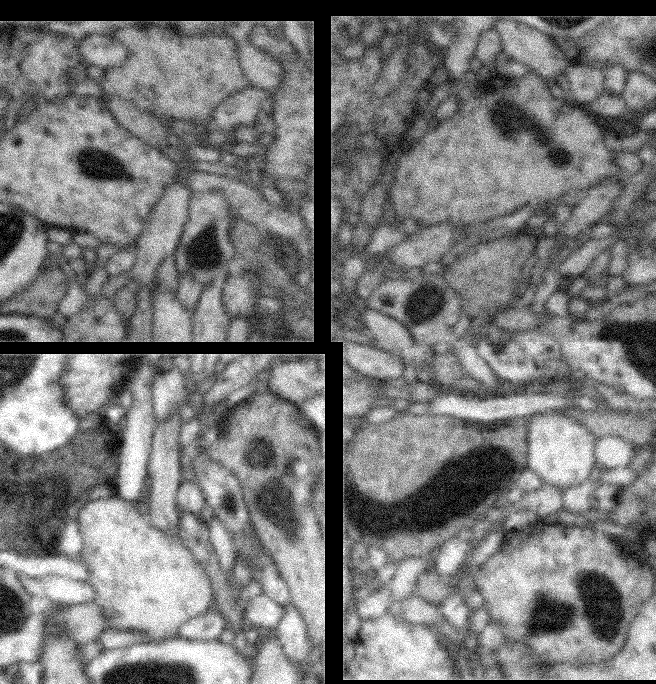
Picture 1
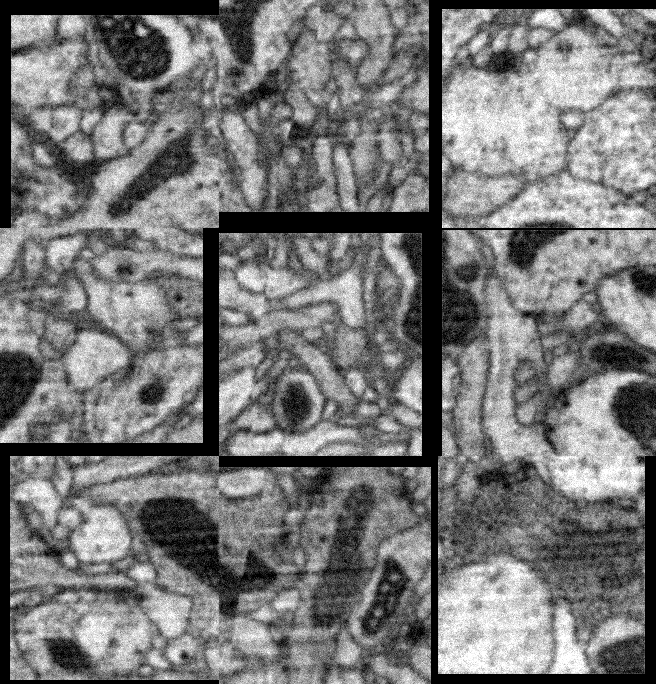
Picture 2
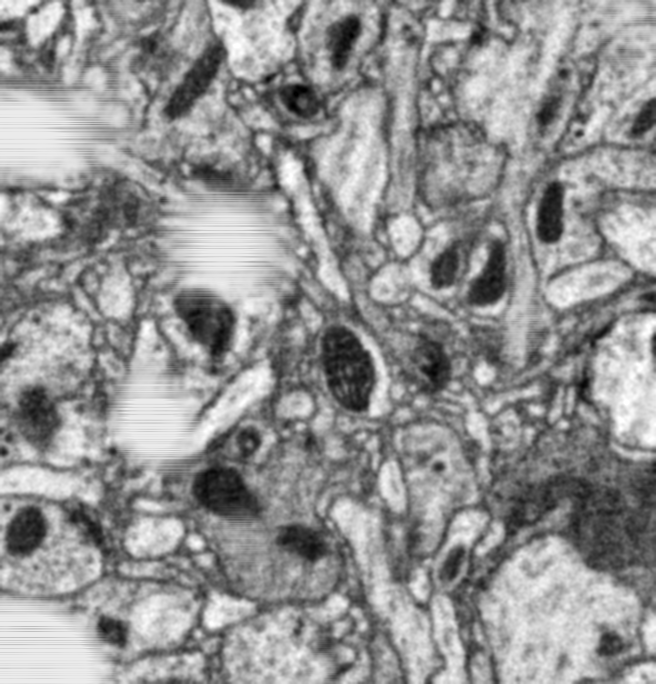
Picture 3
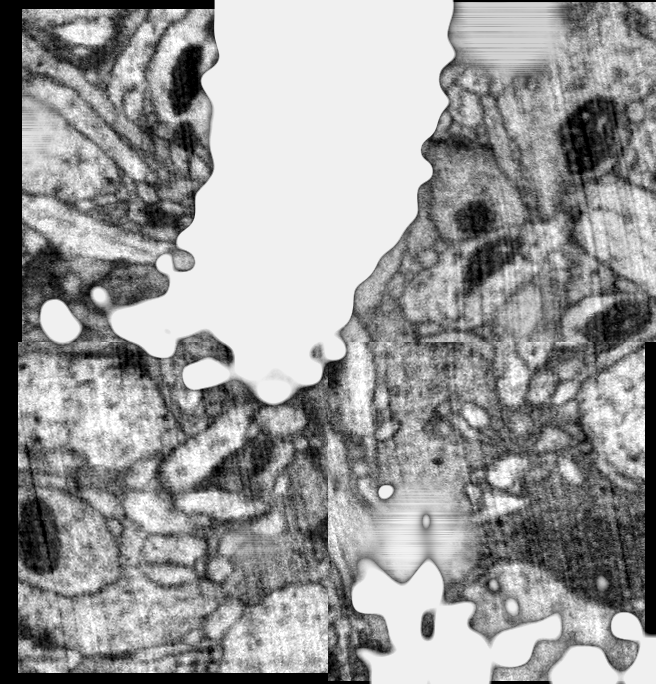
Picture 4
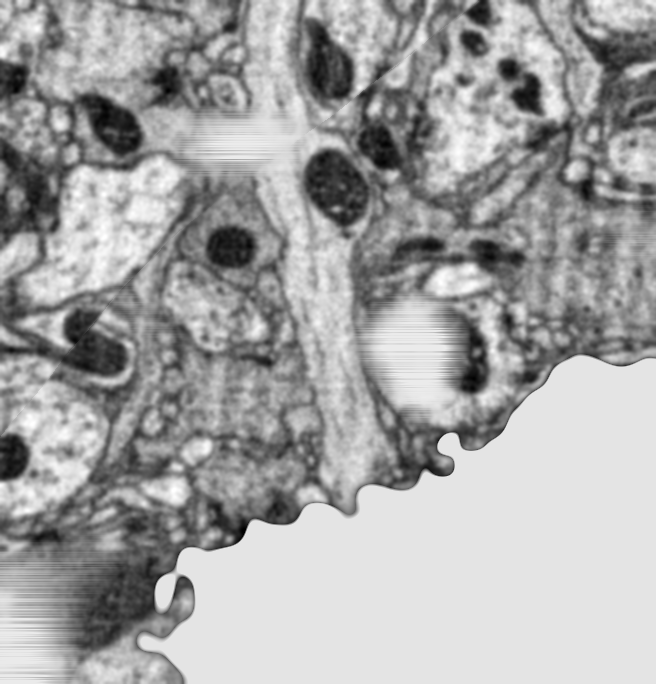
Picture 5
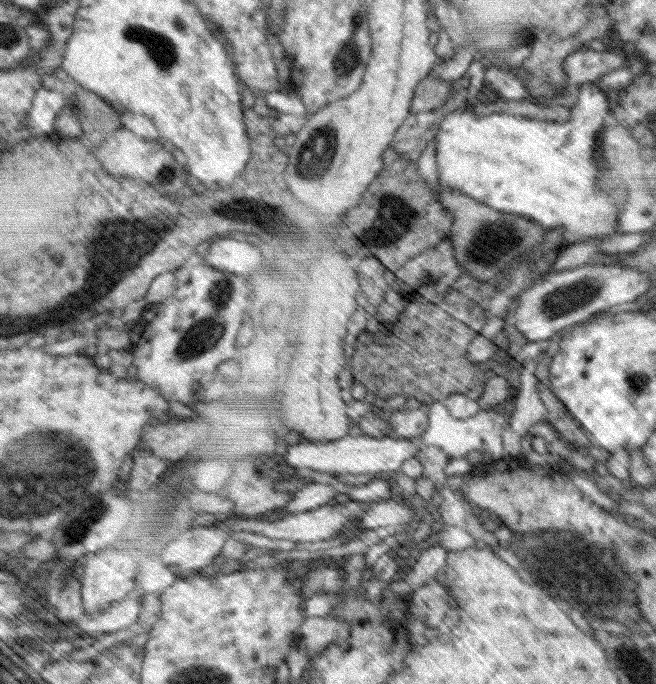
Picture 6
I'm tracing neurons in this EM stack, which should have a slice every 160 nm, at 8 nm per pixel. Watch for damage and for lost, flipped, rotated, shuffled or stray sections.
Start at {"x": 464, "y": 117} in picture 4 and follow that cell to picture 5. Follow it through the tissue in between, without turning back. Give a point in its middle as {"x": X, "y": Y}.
{"x": 228, "y": 95}

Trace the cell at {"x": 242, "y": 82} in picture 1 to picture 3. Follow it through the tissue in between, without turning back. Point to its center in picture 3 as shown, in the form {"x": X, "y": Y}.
{"x": 524, "y": 93}

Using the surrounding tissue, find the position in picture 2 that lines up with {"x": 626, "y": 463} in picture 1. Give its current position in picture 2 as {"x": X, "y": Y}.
{"x": 37, "y": 521}

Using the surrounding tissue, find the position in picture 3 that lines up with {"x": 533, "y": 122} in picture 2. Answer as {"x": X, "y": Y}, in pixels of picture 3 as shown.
{"x": 539, "y": 72}

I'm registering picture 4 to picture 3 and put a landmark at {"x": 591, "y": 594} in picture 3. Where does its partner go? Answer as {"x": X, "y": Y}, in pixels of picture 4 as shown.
{"x": 577, "y": 612}

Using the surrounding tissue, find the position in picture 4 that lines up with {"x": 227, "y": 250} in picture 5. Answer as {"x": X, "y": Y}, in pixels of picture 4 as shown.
{"x": 470, "y": 223}

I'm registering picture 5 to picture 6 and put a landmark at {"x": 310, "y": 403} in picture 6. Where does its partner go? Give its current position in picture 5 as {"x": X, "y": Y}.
{"x": 351, "y": 441}

